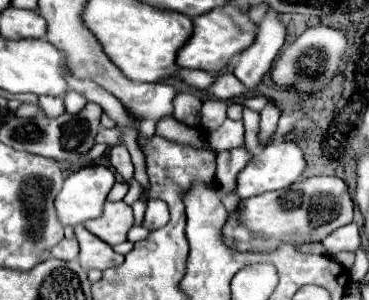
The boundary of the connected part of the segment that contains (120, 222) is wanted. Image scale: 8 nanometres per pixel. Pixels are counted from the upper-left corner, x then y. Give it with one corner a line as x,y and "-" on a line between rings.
106,202
104,214
96,220
84,222
84,226
106,244
116,246
126,240
128,230
134,226
134,214
126,202

